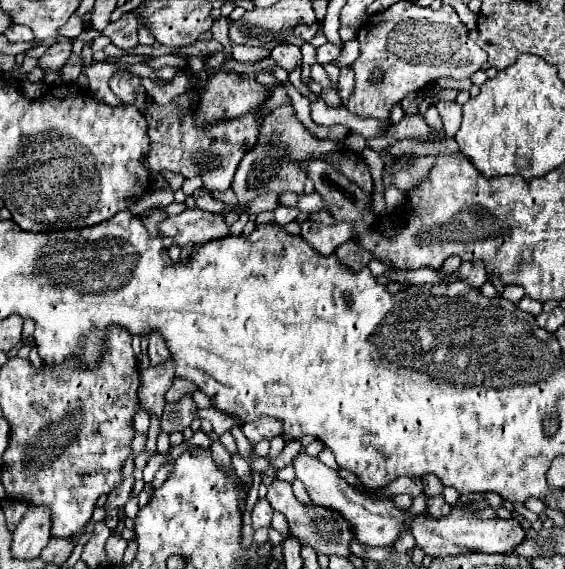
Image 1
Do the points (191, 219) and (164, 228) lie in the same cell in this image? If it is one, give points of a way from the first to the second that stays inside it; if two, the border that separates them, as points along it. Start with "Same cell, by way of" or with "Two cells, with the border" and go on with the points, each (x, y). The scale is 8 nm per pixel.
Same cell, by way of (170, 224)

